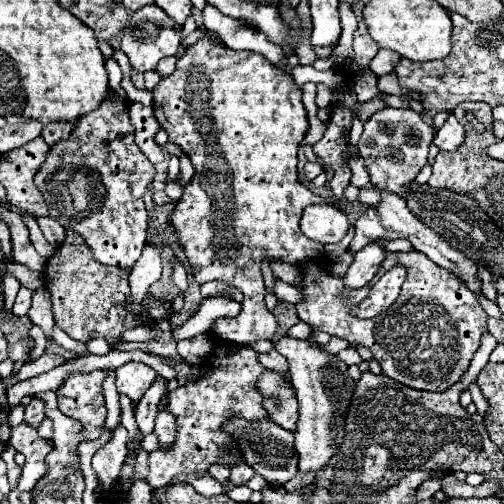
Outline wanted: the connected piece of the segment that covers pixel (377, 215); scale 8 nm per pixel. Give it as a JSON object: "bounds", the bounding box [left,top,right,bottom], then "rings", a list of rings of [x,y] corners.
{"bounds":[348,192,482,296],"rings":[[[384,192],[382,196],[384,196],[382,202],[380,202],[376,208],[368,208],[368,210],[358,218],[358,222],[354,224],[356,234],[354,234],[354,240],[350,242],[348,250],[350,250],[352,254],[356,254],[356,252],[360,252],[366,244],[370,244],[370,242],[374,242],[374,240],[378,240],[378,238],[388,238],[388,240],[404,238],[404,240],[410,240],[410,244],[412,244],[418,252],[426,254],[434,264],[438,264],[440,268],[444,268],[444,270],[452,272],[454,276],[458,276],[476,296],[482,296],[482,292],[480,292],[480,278],[478,278],[478,272],[476,272],[476,264],[472,264],[472,260],[468,260],[462,252],[456,252],[456,248],[452,248],[444,238],[440,238],[436,232],[432,232],[432,228],[428,228],[424,222],[420,222],[416,216],[412,216],[412,212],[408,210],[406,202],[404,202],[400,196],[388,194],[388,192]]]}

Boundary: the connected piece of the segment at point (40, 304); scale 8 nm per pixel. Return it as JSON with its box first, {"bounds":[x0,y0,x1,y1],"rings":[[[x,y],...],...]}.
{"bounds":[28,288,54,336],"rings":[[[46,288],[34,290],[34,300],[32,300],[32,308],[28,312],[28,318],[32,324],[40,326],[46,336],[50,336],[50,332],[54,328],[54,314],[52,314],[50,292]]]}

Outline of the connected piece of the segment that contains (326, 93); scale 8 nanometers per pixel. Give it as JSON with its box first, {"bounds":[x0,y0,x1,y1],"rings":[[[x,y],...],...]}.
{"bounds":[316,84,332,108],"rings":[[[318,84],[318,92],[316,92],[316,104],[318,104],[318,108],[328,108],[330,102],[332,102],[332,90],[326,88],[326,86],[322,86],[322,84]]]}

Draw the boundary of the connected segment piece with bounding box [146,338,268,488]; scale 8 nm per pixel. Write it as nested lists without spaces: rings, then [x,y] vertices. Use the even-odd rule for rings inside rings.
[[[216,338],[214,354],[206,358],[206,376],[196,382],[188,382],[168,394],[168,410],[176,418],[178,436],[172,448],[156,450],[150,454],[150,474],[146,478],[150,488],[168,486],[170,480],[182,472],[206,472],[210,464],[232,468],[234,464],[242,462],[234,438],[222,432],[222,424],[232,416],[246,420],[268,420],[268,414],[262,408],[264,398],[254,386],[264,370],[256,356],[258,352],[250,348],[228,344]]]

